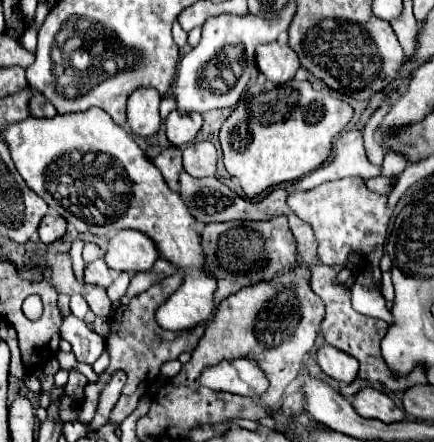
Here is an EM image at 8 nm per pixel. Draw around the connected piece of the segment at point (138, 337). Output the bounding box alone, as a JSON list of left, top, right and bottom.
[80,273,204,423]

